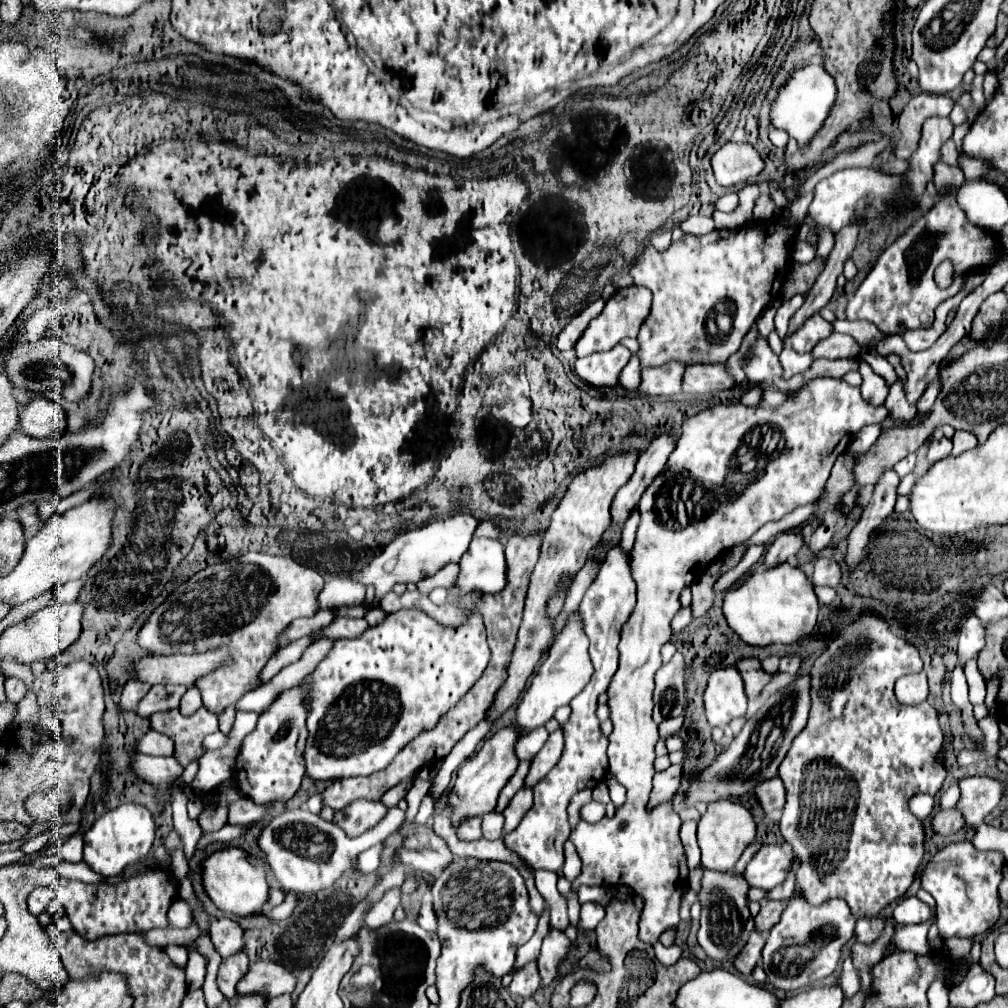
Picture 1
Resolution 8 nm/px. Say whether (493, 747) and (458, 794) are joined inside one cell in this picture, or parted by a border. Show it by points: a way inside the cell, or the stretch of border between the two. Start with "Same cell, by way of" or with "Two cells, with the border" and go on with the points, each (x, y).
Same cell, by way of (497, 754), (481, 780)

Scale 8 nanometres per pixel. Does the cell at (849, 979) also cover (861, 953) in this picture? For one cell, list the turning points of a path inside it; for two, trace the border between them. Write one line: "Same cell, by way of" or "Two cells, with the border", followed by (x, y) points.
Two cells, with the border (851, 955), (854, 966), (859, 972), (862, 989)

